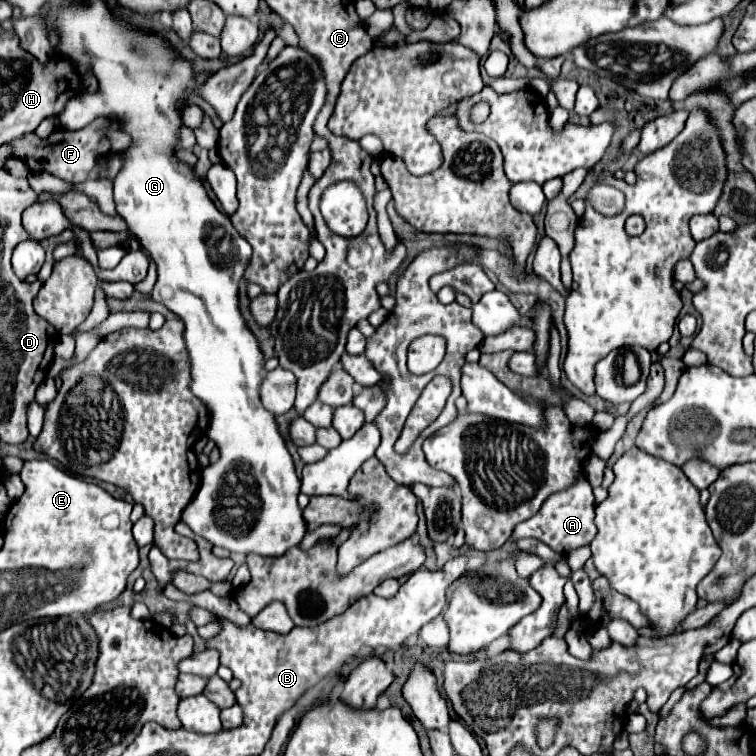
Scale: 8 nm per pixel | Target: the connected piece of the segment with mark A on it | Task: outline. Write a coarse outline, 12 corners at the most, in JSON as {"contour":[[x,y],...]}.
{"contour":[[586,478],[550,496],[512,540],[538,538],[566,554],[594,540]]}

